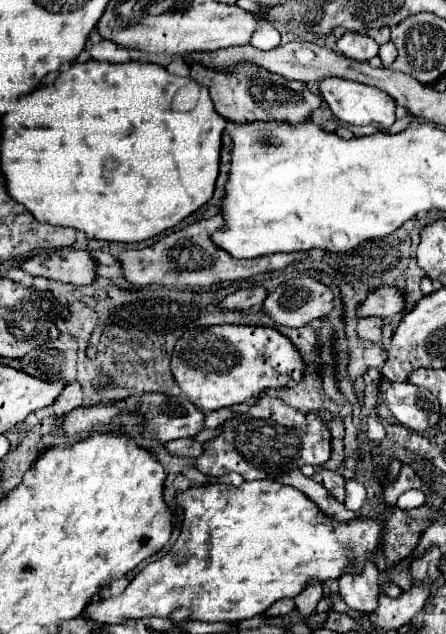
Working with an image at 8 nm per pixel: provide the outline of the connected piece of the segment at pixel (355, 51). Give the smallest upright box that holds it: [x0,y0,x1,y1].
[336,31,378,63]

